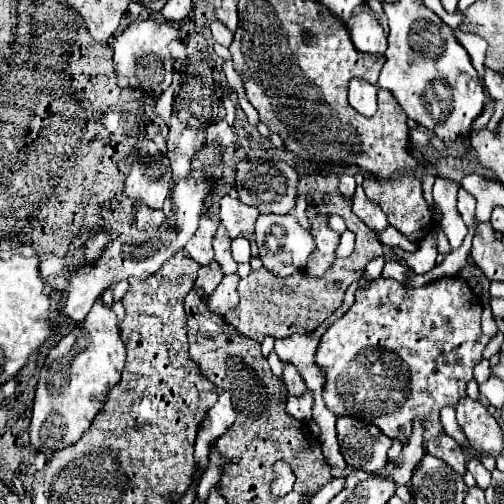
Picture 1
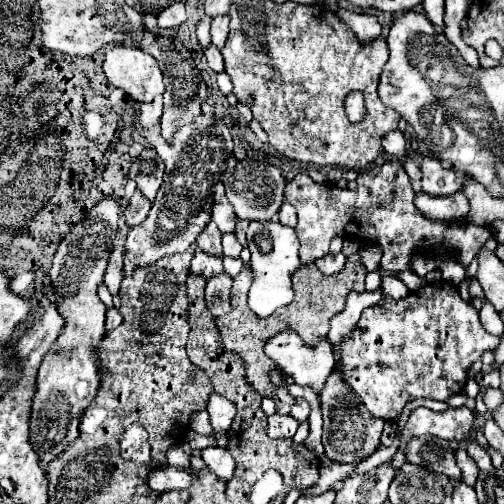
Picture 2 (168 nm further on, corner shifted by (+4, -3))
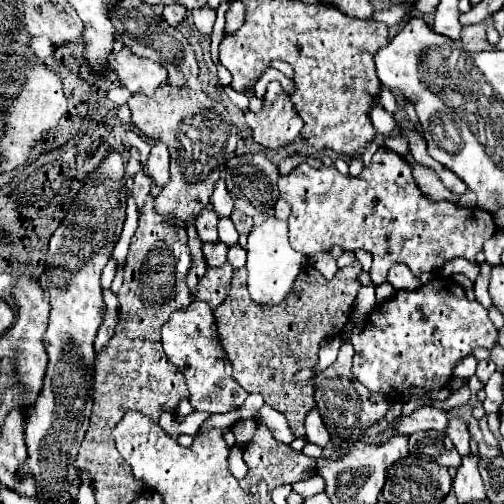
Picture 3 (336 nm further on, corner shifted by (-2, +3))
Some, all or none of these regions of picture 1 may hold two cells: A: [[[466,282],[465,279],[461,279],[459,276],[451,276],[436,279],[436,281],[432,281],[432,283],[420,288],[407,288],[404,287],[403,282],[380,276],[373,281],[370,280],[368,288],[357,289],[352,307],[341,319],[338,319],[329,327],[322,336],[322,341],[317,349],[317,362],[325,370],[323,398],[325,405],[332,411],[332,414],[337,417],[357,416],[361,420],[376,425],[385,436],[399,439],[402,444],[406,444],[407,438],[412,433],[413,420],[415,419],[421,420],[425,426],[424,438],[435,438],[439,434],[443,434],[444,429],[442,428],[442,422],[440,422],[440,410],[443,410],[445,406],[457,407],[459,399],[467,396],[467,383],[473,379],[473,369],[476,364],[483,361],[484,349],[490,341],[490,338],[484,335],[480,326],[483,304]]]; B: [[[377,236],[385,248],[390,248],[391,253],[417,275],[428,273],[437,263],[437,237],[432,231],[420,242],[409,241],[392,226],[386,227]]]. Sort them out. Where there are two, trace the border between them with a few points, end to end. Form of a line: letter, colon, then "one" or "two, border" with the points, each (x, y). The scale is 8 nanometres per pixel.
A: one
B: two, border (419, 242), (412, 252), (407, 252), (398, 246), (390, 248)

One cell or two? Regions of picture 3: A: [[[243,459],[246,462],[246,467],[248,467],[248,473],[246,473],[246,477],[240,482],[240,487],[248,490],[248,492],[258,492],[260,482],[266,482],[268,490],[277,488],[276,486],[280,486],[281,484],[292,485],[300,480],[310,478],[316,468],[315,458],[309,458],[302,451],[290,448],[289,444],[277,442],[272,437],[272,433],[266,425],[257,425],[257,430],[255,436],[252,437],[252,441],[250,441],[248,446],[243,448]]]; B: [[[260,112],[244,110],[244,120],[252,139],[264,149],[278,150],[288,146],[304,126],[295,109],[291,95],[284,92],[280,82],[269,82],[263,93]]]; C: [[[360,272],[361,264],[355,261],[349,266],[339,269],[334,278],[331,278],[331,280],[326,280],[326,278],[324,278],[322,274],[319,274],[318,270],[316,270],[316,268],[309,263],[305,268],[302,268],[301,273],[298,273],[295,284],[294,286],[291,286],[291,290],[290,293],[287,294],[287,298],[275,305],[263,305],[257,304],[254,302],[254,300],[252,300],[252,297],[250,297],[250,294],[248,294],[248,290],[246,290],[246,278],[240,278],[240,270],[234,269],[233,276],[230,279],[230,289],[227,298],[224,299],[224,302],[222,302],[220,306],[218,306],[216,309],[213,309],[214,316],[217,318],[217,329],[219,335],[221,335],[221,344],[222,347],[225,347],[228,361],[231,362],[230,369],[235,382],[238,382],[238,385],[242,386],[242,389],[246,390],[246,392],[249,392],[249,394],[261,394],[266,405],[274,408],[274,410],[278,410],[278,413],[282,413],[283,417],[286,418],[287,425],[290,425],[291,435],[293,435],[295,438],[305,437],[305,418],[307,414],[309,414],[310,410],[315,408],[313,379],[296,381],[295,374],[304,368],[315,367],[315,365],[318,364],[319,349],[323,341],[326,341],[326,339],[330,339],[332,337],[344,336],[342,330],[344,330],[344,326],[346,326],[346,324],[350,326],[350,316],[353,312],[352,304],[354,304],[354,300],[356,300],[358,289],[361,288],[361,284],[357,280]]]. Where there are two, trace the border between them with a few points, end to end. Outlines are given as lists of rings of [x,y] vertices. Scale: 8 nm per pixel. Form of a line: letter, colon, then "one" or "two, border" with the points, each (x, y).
A: one
B: one
C: one

